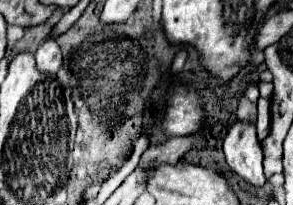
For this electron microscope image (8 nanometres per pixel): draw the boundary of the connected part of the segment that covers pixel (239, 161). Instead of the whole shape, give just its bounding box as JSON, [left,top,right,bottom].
[223,121,267,187]

